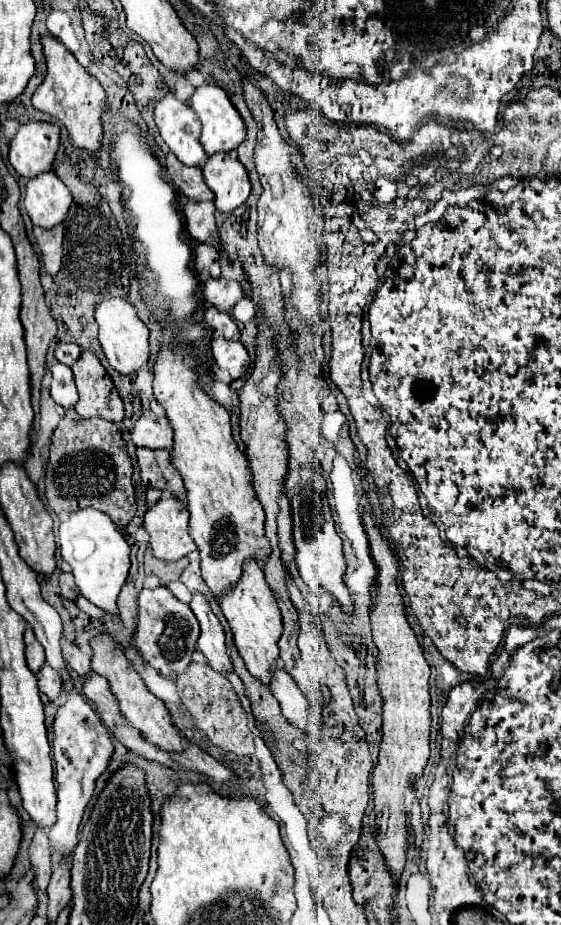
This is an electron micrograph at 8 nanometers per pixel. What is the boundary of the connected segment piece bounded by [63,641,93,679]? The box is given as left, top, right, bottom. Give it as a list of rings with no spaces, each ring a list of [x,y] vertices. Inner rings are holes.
[[[63,641],[63,659],[69,667],[73,667],[81,679],[89,679],[93,669],[91,669],[91,663],[89,663],[89,657],[85,653],[79,651],[77,645],[69,643],[69,641]]]

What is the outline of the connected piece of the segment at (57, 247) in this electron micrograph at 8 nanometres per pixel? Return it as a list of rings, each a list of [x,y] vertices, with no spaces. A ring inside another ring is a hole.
[[[57,225],[53,229],[41,229],[35,227],[35,239],[37,239],[37,247],[41,251],[41,263],[43,269],[49,275],[57,275],[61,269],[61,261],[63,261],[63,225]]]

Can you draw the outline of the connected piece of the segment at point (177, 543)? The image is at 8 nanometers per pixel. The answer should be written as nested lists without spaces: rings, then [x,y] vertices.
[[[171,493],[161,495],[145,513],[143,527],[149,533],[153,555],[159,559],[177,561],[197,549],[189,535],[189,511]]]

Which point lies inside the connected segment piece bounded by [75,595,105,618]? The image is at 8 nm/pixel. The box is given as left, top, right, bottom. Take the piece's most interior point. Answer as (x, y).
(85, 605)

